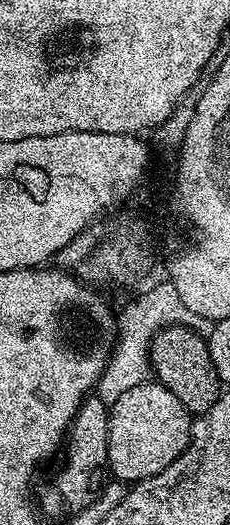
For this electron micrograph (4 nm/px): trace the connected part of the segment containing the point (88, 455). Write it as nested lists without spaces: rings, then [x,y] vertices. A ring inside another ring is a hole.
[[[96,396],[86,397],[67,431],[67,445],[72,449],[72,457],[64,459],[68,469],[60,469],[59,472],[64,476],[61,490],[65,490],[65,498],[69,498],[73,506],[87,508],[107,485],[107,475],[110,473],[109,411],[110,407],[105,406],[103,400]]]

